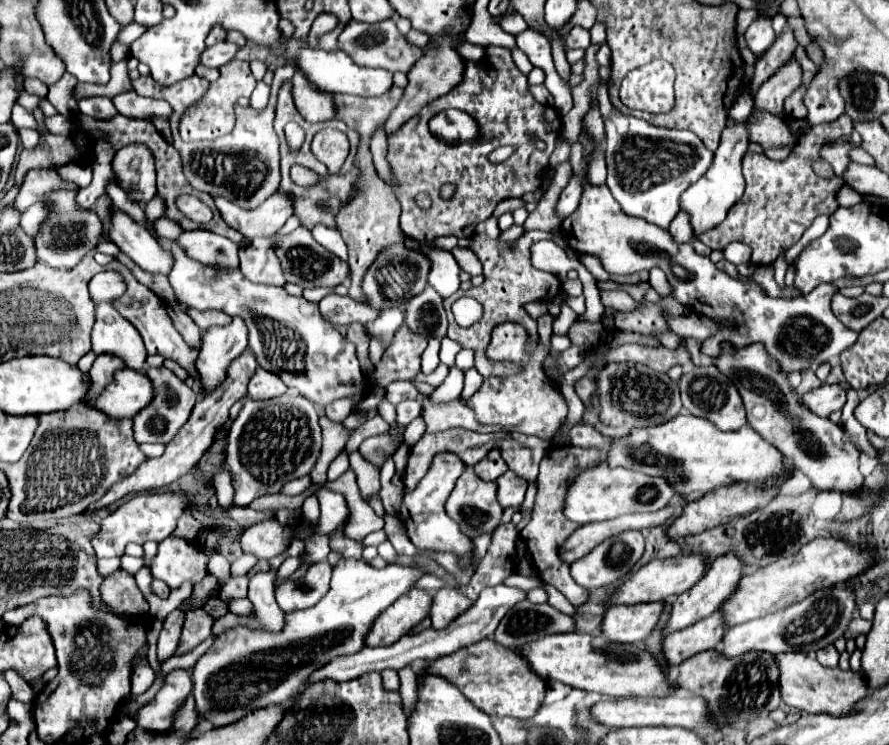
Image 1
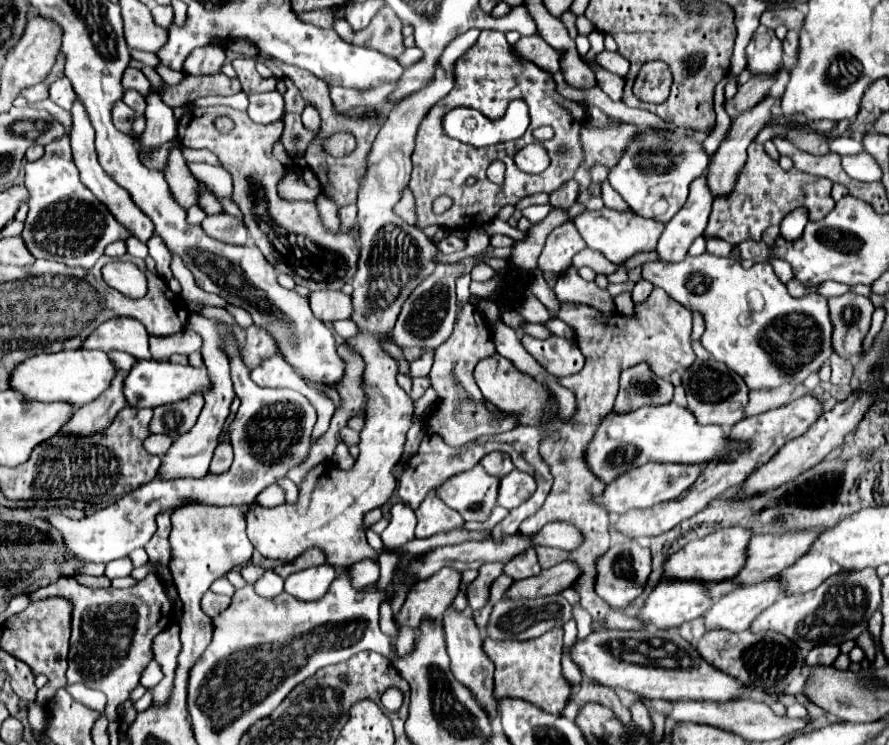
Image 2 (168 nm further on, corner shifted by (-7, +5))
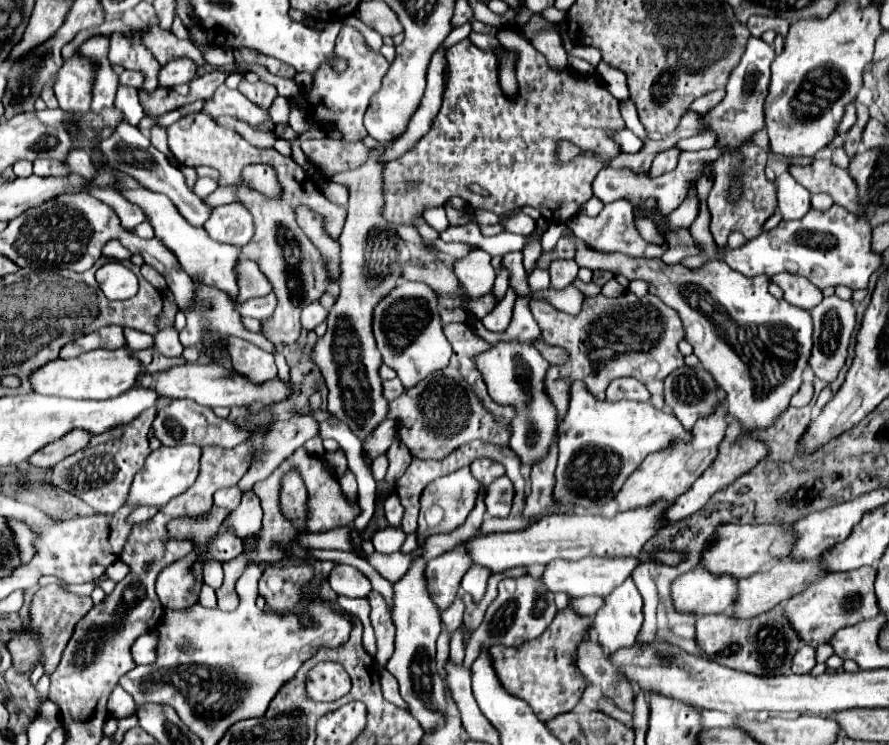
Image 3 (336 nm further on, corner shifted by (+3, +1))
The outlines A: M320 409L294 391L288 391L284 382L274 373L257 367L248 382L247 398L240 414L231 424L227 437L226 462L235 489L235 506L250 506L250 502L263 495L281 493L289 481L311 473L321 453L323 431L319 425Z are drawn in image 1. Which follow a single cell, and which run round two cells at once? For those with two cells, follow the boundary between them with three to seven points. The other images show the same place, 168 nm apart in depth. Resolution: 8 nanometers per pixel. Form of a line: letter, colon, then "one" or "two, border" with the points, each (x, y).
A: two, border (287, 390), (284, 394), (271, 399), (254, 400), (249, 397), (247, 398)

